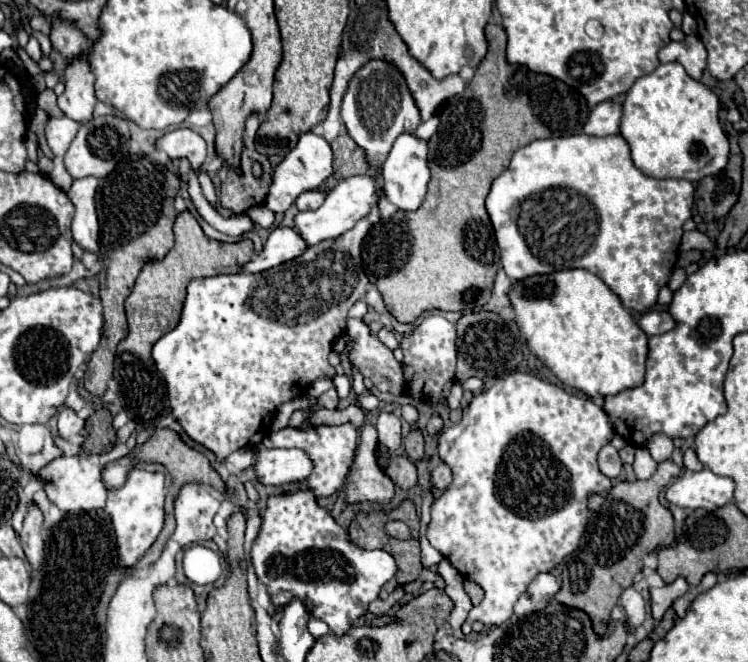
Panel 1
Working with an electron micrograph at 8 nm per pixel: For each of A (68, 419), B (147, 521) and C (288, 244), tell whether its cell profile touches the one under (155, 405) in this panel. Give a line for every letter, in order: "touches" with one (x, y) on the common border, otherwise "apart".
A: apart
B: apart
C: touches (246, 262)

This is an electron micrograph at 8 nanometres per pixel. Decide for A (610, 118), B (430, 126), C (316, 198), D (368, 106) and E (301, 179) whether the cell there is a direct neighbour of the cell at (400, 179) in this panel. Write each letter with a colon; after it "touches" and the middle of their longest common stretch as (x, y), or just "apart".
A: apart
B: touches (420, 138)
C: apart
D: touches (388, 154)
E: apart

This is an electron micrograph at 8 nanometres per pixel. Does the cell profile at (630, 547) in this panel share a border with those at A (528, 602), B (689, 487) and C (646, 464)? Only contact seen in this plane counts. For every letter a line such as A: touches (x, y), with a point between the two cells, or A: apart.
A: touches (558, 590)
B: touches (673, 480)
C: touches (647, 477)

